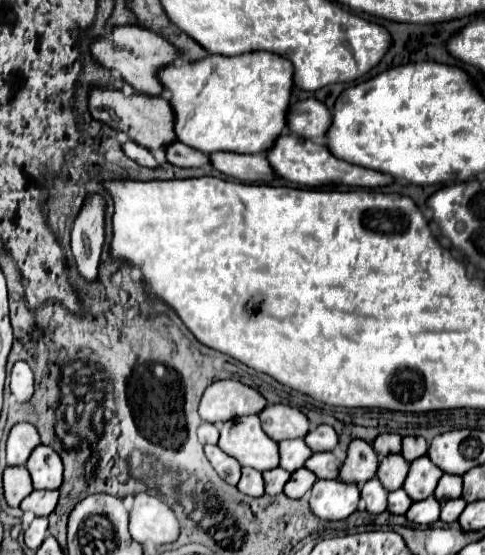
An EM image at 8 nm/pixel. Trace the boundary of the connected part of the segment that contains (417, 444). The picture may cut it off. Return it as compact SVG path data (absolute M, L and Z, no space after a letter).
M403 437L403 451L401 455L411 463L415 457L423 457L429 449L429 443L423 437Z

